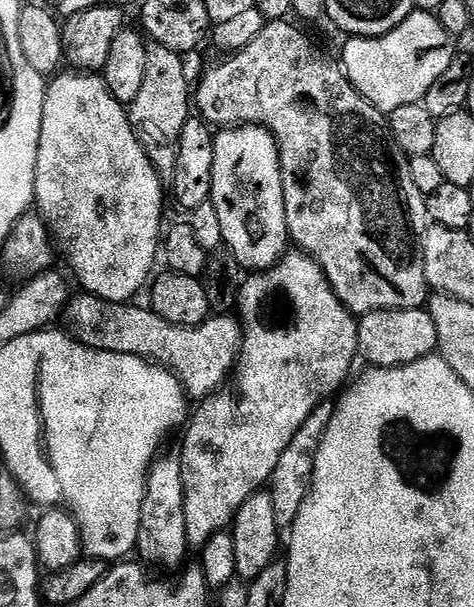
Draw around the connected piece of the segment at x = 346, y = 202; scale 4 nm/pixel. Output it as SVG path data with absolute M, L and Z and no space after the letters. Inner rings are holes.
M287 20L264 23L261 34L257 34L257 38L249 42L249 46L245 46L240 52L228 55L224 60L227 61L211 69L207 77L197 84L193 100L197 105L198 115L212 126L231 126L236 122L246 122L251 126L262 126L275 135L275 141L279 143L279 161L283 171L283 189L285 190L285 218L290 239L294 243L296 240L299 243L296 245L302 251L318 260L339 301L356 317L361 317L366 312L390 308L424 307L429 299L429 285L425 278L425 246L423 245L423 239L429 227L427 197L421 194L421 190L417 190L413 182L413 174L409 174L411 161L401 150L401 146L397 146L391 133L388 117L384 112L377 110L377 106L369 103L351 85L351 79L336 61L334 64L301 29L294 28Z

